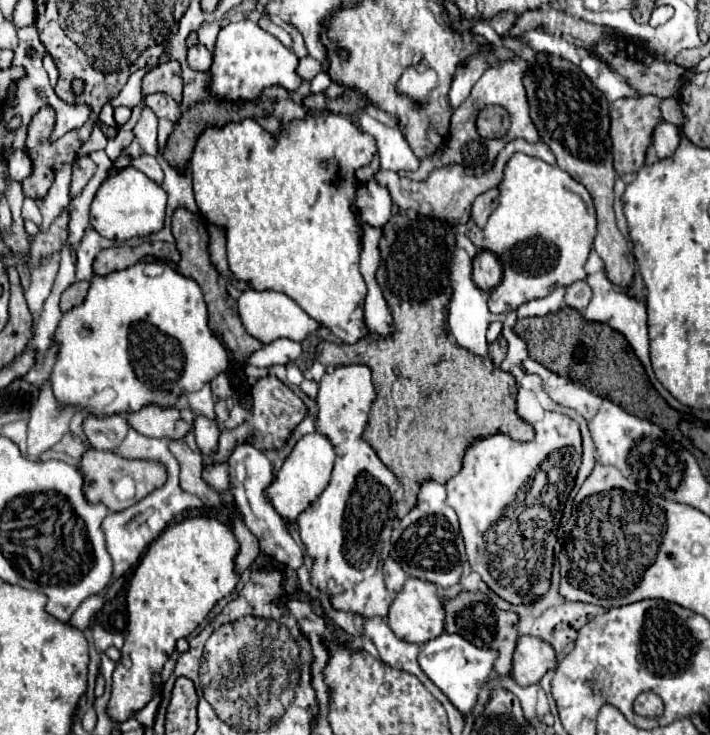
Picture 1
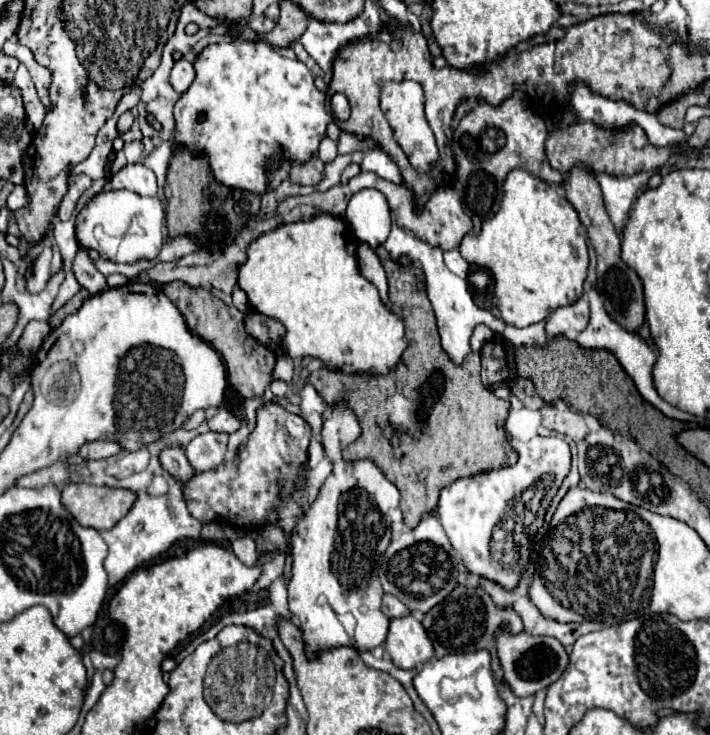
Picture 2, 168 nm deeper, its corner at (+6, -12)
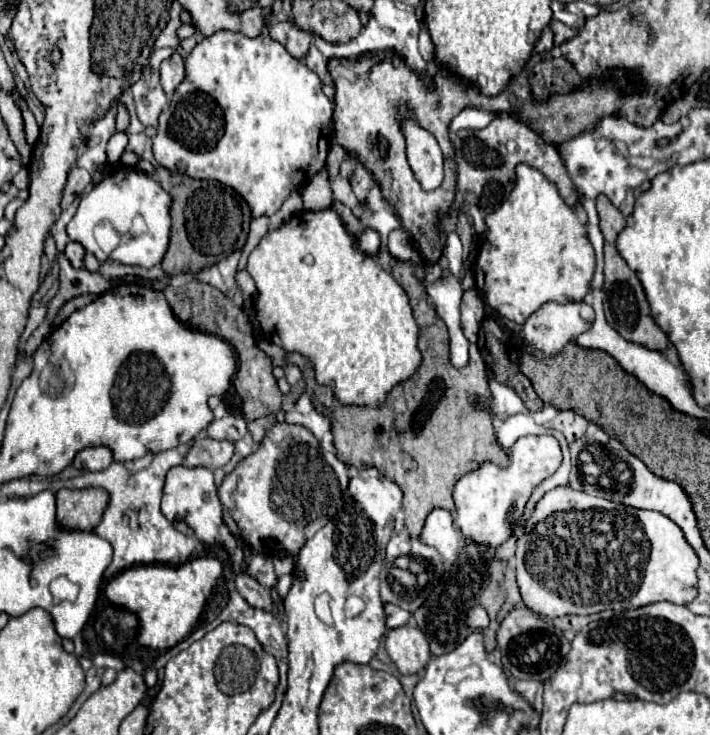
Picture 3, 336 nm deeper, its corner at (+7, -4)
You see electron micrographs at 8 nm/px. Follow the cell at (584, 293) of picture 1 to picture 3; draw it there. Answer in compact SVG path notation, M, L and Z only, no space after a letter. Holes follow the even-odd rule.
M585 300L567 304L547 302L527 318L523 332L533 348L553 356L567 342L583 334L591 326L593 318L595 312Z

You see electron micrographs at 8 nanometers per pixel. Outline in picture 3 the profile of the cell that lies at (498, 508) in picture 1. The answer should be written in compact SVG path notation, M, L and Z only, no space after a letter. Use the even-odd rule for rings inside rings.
M551 434L543 436L523 436L511 448L511 466L499 468L491 462L481 464L477 470L461 476L453 490L455 512L453 526L463 532L467 540L481 544L485 548L499 548L513 534L513 526L523 516L525 504L533 490L555 470L563 460L559 440Z

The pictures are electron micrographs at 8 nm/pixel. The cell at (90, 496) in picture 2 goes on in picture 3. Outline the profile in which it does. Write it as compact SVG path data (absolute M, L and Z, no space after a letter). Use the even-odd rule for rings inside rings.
M103 488L57 492L57 520L71 530L93 530L109 506L109 494Z

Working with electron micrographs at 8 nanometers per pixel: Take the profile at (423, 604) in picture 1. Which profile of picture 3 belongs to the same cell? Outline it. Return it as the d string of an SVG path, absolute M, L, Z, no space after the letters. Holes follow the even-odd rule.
M399 626L387 632L385 648L401 674L415 674L425 668L431 652L425 634L417 626Z

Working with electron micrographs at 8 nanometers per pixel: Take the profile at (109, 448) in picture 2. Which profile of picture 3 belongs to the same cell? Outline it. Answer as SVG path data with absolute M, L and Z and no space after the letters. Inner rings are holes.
M89 446L89 448L83 448L81 452L77 452L77 456L75 456L77 466L83 470L91 470L91 472L107 468L107 464L111 464L111 460L113 460L113 452L107 446Z

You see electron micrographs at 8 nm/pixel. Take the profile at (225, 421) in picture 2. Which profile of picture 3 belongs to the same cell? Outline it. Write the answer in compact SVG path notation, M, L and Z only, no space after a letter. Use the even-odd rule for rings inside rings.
M225 416L225 418L219 418L219 420L213 420L207 428L207 434L209 436L215 436L217 440L239 440L243 438L247 432L247 422L245 418L241 416Z

